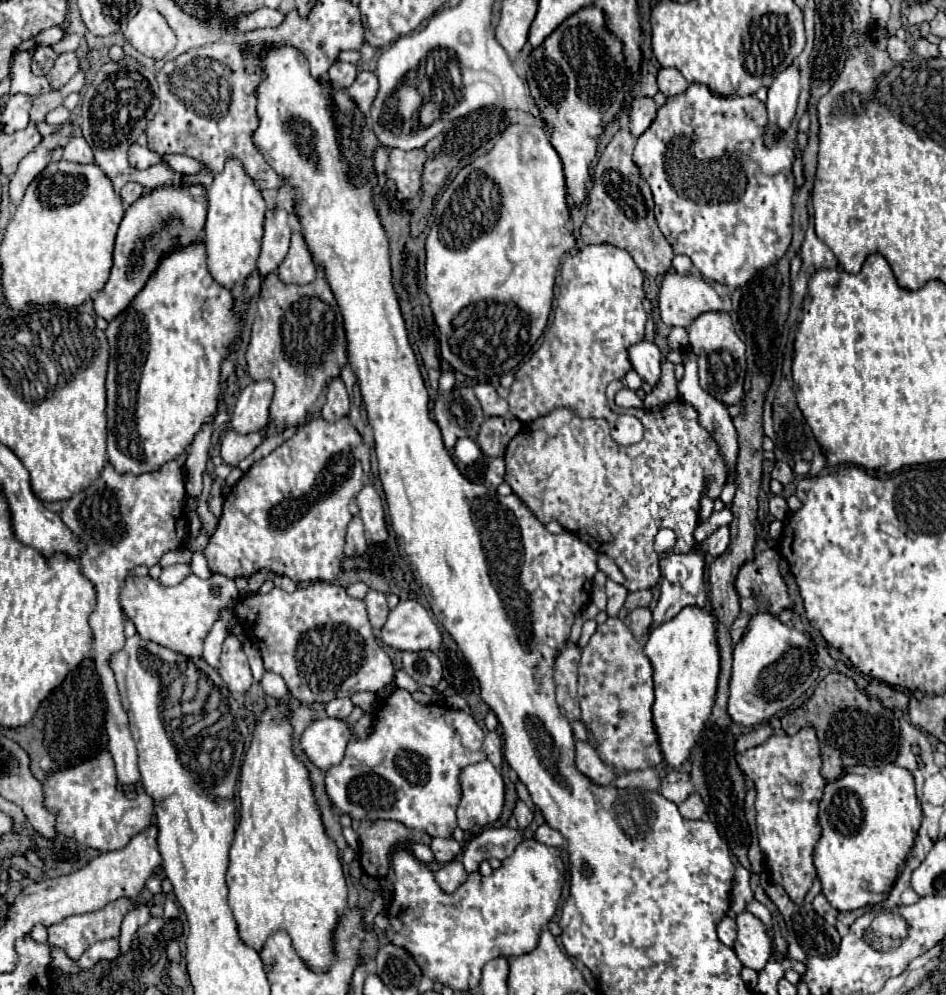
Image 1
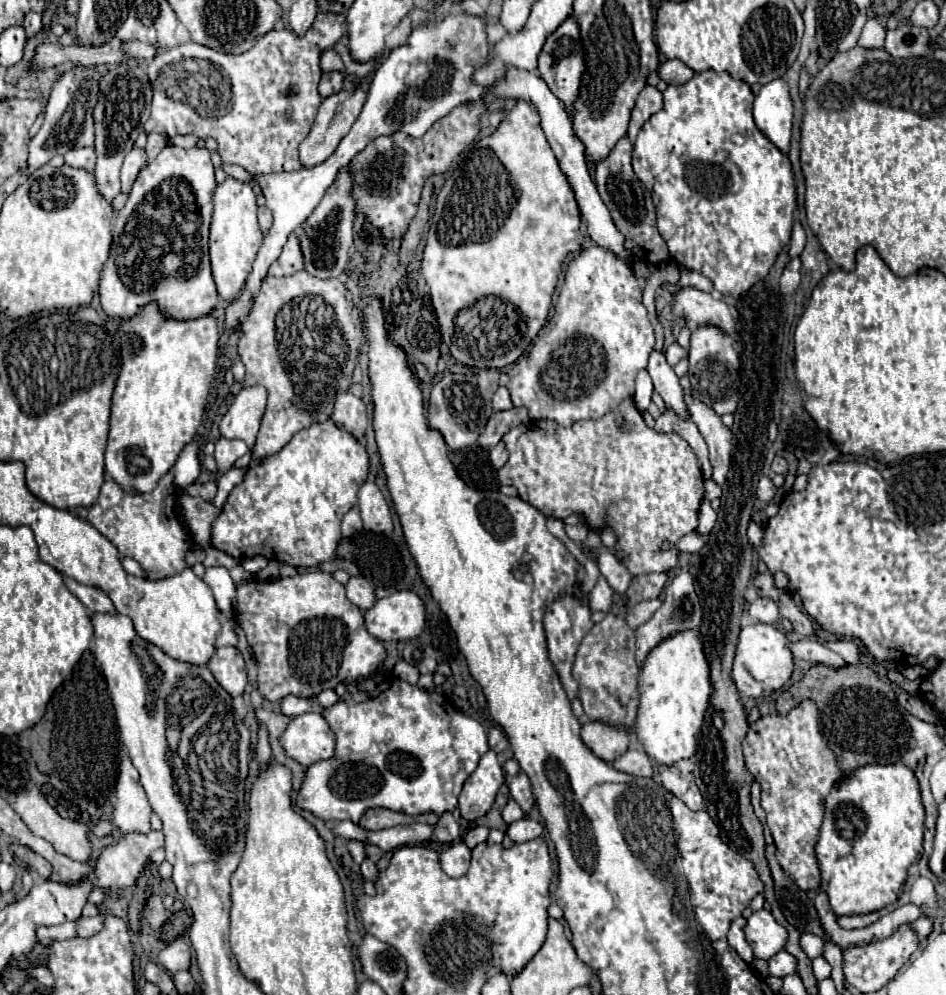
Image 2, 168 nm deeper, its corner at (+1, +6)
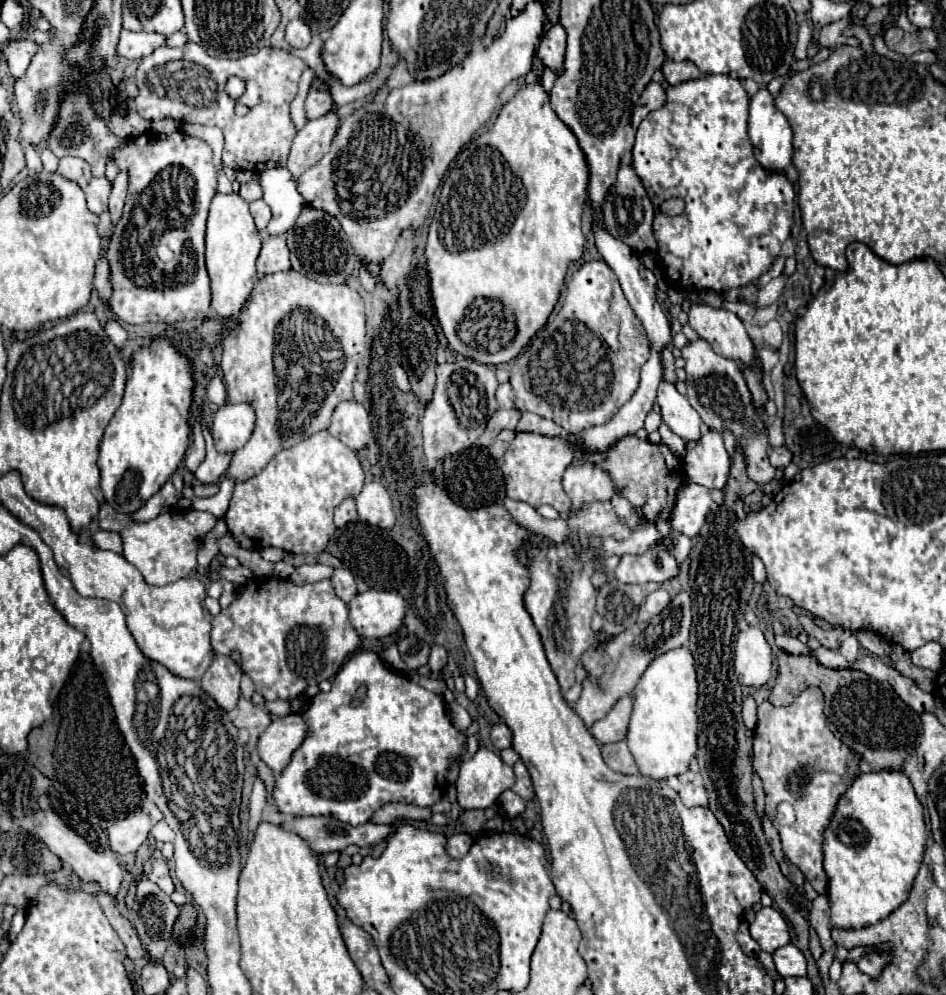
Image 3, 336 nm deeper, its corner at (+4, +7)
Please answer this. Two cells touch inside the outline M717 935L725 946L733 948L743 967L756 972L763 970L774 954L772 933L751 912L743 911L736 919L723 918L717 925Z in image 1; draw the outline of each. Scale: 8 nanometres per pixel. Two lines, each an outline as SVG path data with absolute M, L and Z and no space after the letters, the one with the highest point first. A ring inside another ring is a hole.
M748 911L737 915L736 926L737 938L733 947L735 954L743 967L760 972L774 954L772 933L767 931L759 918Z
M723 918L721 922L719 922L719 925L717 925L717 935L725 946L733 948L737 938L736 919Z

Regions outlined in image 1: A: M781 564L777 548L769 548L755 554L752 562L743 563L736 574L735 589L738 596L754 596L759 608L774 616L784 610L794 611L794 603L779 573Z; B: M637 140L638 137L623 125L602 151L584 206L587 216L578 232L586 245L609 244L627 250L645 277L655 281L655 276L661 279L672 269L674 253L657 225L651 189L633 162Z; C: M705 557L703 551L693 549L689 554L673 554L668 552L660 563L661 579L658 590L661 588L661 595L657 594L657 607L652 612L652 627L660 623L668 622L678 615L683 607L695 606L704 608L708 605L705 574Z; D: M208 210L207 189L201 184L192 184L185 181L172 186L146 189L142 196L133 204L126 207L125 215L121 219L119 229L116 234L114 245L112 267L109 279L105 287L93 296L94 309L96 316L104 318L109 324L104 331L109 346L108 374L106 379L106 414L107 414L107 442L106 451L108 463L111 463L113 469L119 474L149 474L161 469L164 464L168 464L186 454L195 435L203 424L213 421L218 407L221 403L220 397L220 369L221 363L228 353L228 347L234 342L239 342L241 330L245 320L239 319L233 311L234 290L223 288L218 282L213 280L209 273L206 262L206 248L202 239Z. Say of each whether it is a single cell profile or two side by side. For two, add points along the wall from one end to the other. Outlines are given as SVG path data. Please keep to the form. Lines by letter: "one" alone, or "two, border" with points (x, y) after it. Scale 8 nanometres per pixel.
A: one
B: one
C: one
D: two, border (201, 243), (191, 243), (166, 254), (159, 261), (146, 283), (128, 306), (108, 322)

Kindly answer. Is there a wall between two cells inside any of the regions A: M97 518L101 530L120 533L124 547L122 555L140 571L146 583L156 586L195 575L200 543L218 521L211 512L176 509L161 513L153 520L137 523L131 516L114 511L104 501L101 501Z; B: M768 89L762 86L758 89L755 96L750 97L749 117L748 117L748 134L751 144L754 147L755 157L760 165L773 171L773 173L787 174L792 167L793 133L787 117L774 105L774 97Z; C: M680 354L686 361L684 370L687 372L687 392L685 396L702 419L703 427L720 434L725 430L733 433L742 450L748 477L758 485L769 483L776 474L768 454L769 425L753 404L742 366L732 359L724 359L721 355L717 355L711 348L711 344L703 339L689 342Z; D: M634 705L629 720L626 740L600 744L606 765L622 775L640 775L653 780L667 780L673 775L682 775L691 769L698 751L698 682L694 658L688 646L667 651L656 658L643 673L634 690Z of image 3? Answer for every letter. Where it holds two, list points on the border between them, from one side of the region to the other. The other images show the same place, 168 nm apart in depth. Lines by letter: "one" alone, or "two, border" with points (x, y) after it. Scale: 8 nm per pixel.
A: one
B: one
C: one
D: two, border (626, 740), (628, 751), (633, 757), (638, 773)

